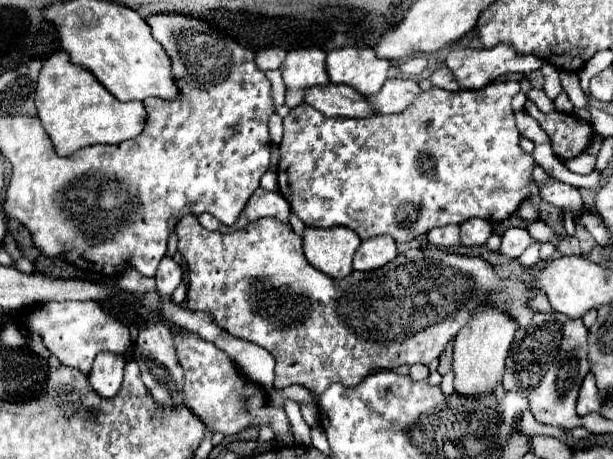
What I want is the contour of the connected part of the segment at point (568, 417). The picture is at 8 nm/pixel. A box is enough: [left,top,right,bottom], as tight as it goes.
[504,313,588,429]

